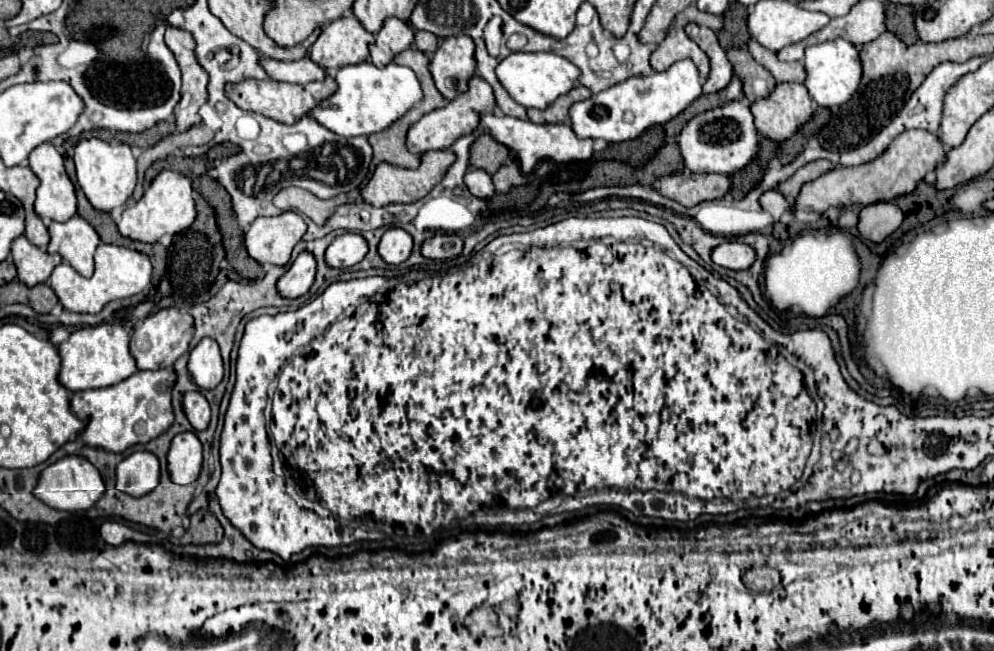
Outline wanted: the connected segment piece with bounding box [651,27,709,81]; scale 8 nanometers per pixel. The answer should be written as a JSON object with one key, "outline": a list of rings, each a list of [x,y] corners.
{"outline":[[[671,27],[667,37],[663,39],[663,43],[659,43],[657,49],[653,51],[651,67],[655,71],[665,71],[675,61],[681,61],[681,59],[693,59],[703,81],[709,77],[709,57],[699,49],[699,45],[695,41],[691,41],[687,37],[687,33],[683,29]]]}

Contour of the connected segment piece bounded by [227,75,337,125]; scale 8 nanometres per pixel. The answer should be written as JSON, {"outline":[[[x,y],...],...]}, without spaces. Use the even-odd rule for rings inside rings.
{"outline":[[[329,75],[323,81],[315,81],[315,83],[307,83],[307,85],[281,83],[281,81],[273,81],[273,79],[267,79],[267,81],[247,79],[247,81],[241,81],[237,85],[229,85],[227,87],[227,95],[229,95],[229,99],[233,99],[233,103],[237,107],[241,107],[245,111],[261,113],[265,117],[271,117],[271,119],[287,123],[287,125],[293,125],[301,117],[309,115],[323,99],[333,95],[333,91],[337,91],[337,83]]]}

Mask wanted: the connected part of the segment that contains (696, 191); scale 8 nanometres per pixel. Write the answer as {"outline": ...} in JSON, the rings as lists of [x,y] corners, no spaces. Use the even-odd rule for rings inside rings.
{"outline":[[[675,173],[659,179],[661,195],[681,203],[683,207],[695,207],[703,201],[723,199],[731,189],[731,179],[727,175],[699,175],[699,173]]]}

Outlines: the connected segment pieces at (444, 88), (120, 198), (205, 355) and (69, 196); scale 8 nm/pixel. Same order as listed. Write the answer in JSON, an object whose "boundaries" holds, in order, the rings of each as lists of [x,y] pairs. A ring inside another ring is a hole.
{"boundaries":[[[[467,35],[443,39],[431,57],[429,69],[439,93],[453,101],[469,89],[469,81],[475,75],[475,41]]],[[[83,139],[75,147],[75,169],[77,169],[77,183],[91,201],[93,207],[99,211],[113,211],[115,207],[123,207],[127,199],[133,195],[135,183],[137,183],[137,171],[135,171],[135,157],[131,153],[131,147],[125,143],[107,143],[101,139]]],[[[201,339],[189,355],[187,371],[199,389],[215,389],[223,379],[223,361],[213,339]]],[[[43,143],[37,149],[31,151],[29,155],[29,167],[33,173],[39,177],[41,185],[37,189],[37,199],[35,199],[35,211],[37,215],[49,223],[49,221],[67,221],[77,213],[77,195],[75,195],[75,185],[69,179],[65,171],[64,157],[51,143]]]]}

